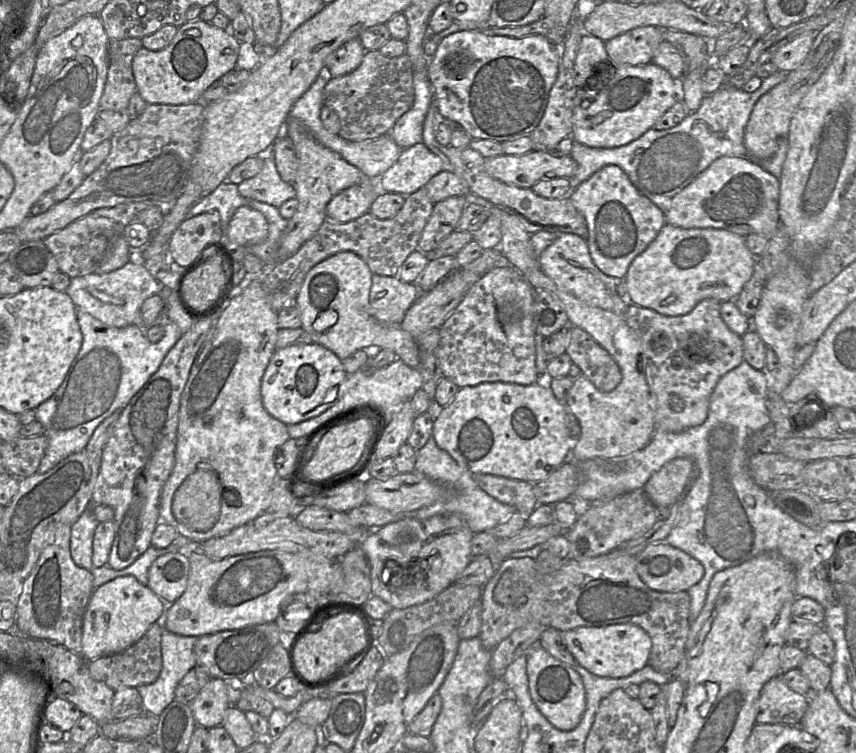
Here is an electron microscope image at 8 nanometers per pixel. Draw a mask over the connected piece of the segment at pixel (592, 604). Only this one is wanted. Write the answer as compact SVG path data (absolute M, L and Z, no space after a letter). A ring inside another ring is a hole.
M622 549L584 560L566 559L562 567L554 572L542 574L537 570L536 560L529 557L505 558L494 576L482 588L481 631L478 635L483 647L492 651L514 630L537 622L544 627L558 631L574 630L580 627L603 627L614 624L630 623L641 627L651 639L651 652L648 664L657 672L673 674L685 652L691 623L690 596L687 591L659 592L649 588L636 572L635 556ZM513 570L523 581L526 602L520 606L502 605L494 599L494 589L503 572Z

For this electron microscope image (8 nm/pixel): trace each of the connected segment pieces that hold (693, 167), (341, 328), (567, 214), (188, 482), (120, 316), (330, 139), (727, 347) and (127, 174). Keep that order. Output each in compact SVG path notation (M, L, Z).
M779 70L771 76L762 79L762 85L753 93L747 93L728 85L728 80L716 92L705 95L700 108L689 113L677 126L667 130L656 130L653 127L638 139L617 148L592 148L574 141L570 156L577 163L577 171L569 180L572 190L589 179L595 172L607 165L620 167L629 177L633 186L640 194L654 203L665 215L669 211L672 199L686 186L692 183L715 160L720 157L740 157L752 159L744 146L744 132L750 115L757 101L777 84L783 82L788 72Z
M338 252L316 264L306 275L296 302L302 327L311 334L313 342L331 350L344 360L368 346L393 351L411 368L419 368L419 352L414 337L400 325L378 321L369 302L372 272L354 252Z
M432 102L423 124L422 143L442 160L444 171L455 174L466 184L468 192L488 200L505 212L517 217L529 234L539 231L572 233L587 241L588 227L586 220L574 207L569 197L548 199L536 195L530 188L519 188L494 179L486 172L484 157L477 151L469 146L460 149L450 145L443 146L437 142L435 128L439 122L442 123L443 118L440 116L435 102Z
M196 470L176 490L172 513L192 530L205 532L217 523L221 512L221 485L211 471Z
M128 262L123 267L121 267L121 268L115 270L115 271L109 272L109 273L105 273L105 274L92 273L92 274L88 274L88 275L85 275L85 276L81 276L81 277L71 278L70 285L66 289L66 293L70 296L70 298L72 299L73 303L76 306L76 317L77 317L77 308L81 308L84 311L86 311L87 313L91 314L96 319L98 319L101 322L103 322L104 324L108 325L108 326L117 327L117 328L124 328L124 327L129 326L129 325L135 325L135 326L138 326L140 328L147 330L148 326L145 326L145 324L142 320L142 317L141 317L142 304L144 303L144 301L147 298L149 298L149 297L151 297L155 294L158 294L162 287L164 287L164 286L162 286L160 284L160 282L158 282L154 278L154 276L152 276L150 274L150 272L146 269L146 267L143 263Z
M322 71L308 90L295 102L289 117L302 121L319 143L339 154L344 147L349 147L355 142L329 132L320 119L323 89L330 78L326 71Z
M705 299L687 315L668 317L628 303L626 323L639 338L647 359L648 381L655 412L656 429L679 433L702 425L709 412L710 397L719 380L743 361L742 337L731 331L721 316L721 303Z
M201 102L171 105L147 104L143 113L110 138L111 150L103 163L64 200L46 212L29 215L14 229L22 242L43 240L94 210L129 202L156 201L172 205L191 178L204 125Z

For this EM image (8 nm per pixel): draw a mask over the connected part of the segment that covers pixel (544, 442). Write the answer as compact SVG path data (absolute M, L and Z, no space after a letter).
M488 382L476 386L466 386L458 389L453 400L443 407L440 415L434 421L433 438L442 450L446 451L460 466L466 468L472 474L490 474L515 480L531 482L533 484L545 480L565 463L565 457L578 444L581 437L581 427L577 418L573 415L566 403L560 402L550 388L539 383L531 385L519 385L504 382Z

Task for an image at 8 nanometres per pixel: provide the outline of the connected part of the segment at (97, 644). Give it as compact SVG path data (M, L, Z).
M134 576L117 577L92 593L83 617L82 657L86 661L120 653L144 636L151 625L161 622L167 606Z

